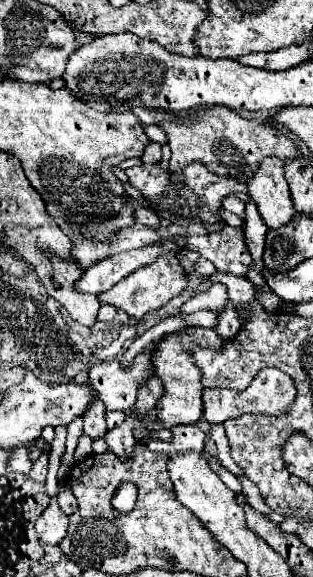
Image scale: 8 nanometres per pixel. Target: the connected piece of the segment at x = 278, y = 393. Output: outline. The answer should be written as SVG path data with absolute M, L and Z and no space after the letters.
M264 368L256 374L250 388L244 392L234 392L234 390L226 390L226 388L224 390L220 390L220 388L204 390L204 396L202 396L204 420L214 424L214 422L224 422L224 420L240 416L240 414L248 414L248 412L278 416L290 408L294 396L296 396L296 388L294 388L294 382L290 380L290 376L286 376L278 368Z

